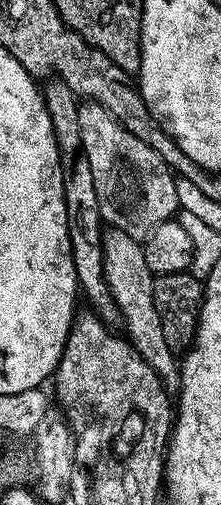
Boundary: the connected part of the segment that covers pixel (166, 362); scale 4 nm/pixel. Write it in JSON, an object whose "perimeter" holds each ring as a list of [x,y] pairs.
{"perimeter":[[[114,228],[105,231],[102,244],[104,275],[111,295],[118,304],[128,341],[143,356],[144,362],[154,368],[165,390],[170,394],[177,393],[181,384],[180,364],[162,337],[162,320],[159,319],[158,310],[154,305],[155,275],[147,267],[143,245],[137,239]]]}

